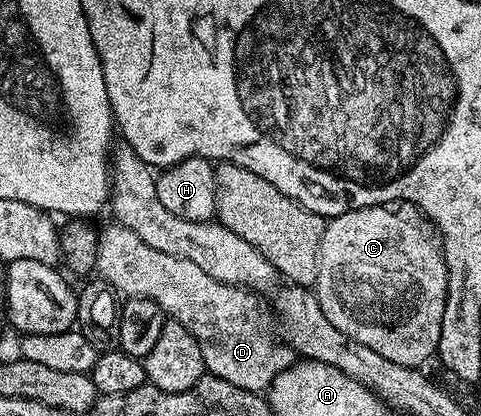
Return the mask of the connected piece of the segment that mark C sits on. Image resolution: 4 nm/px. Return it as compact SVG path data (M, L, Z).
M395 203L393 206L374 204L370 208L357 208L351 212L345 212L339 216L331 216L326 220L324 238L320 238L320 250L318 251L318 283L316 295L320 302L320 310L324 310L324 318L336 326L336 330L348 334L348 338L356 338L364 346L376 350L388 362L396 362L400 366L421 369L422 363L429 356L433 357L438 350L438 343L442 337L442 323L444 322L444 308L447 304L448 294L448 270L446 269L445 255L442 252L442 241L438 235L438 229L434 223L421 212L414 204Z

